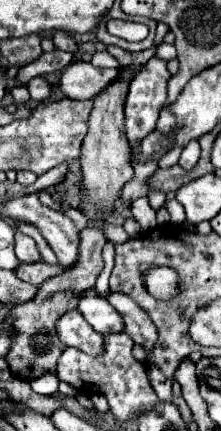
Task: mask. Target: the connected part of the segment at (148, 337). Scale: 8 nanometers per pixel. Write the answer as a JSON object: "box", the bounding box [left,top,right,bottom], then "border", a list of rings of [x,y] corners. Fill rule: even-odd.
{"box":[107,292,157,356],"border":[[[111,292],[111,296],[107,300],[123,316],[125,332],[133,338],[135,344],[141,344],[145,348],[147,356],[151,356],[153,344],[157,342],[157,326],[149,320],[149,316],[143,312],[143,308],[139,308],[129,296],[125,296],[121,292]]]}

